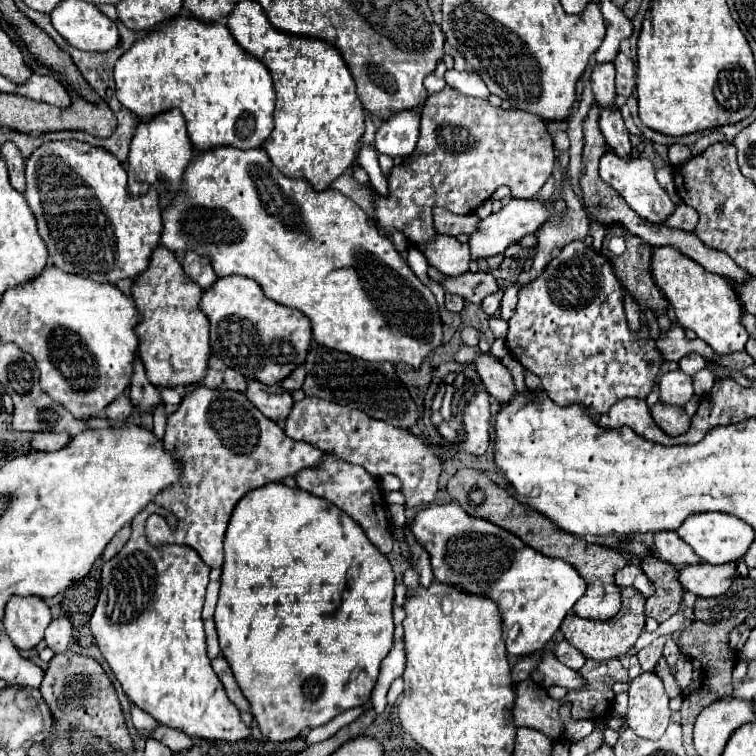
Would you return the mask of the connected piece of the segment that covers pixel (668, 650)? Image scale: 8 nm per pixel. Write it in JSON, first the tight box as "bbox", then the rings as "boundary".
{"bbox":[664,640,680,668],"boundary":[[[668,640],[668,644],[664,646],[664,658],[668,660],[668,664],[670,664],[670,668],[674,668],[676,666],[676,660],[678,660],[678,656],[680,656],[680,650],[678,650],[678,646],[676,646],[676,640]]]}

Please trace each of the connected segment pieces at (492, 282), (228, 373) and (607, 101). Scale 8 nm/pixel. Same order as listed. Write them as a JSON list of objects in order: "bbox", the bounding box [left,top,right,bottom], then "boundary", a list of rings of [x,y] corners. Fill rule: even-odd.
[{"bbox":[444,272,498,302],"boundary":[[[466,272],[456,278],[444,278],[446,292],[462,296],[466,302],[482,302],[486,296],[498,292],[496,278],[490,272]]]},{"bbox":[224,368,248,392],"boundary":[[[232,368],[224,370],[224,384],[226,384],[230,390],[236,390],[236,392],[246,392],[246,386],[248,386],[246,378],[244,378],[240,372],[232,370]]]},{"bbox":[590,64,616,108],"boundary":[[[596,64],[590,76],[590,84],[592,84],[594,98],[602,108],[616,108],[614,64]]]}]

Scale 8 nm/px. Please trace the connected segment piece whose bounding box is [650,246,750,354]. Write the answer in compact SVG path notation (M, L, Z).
M668 246L652 250L650 274L654 284L660 288L660 292L674 308L676 320L684 330L694 330L700 340L710 344L720 354L744 350L744 344L750 334L740 324L740 302L736 300L736 292L732 292L732 286L724 276L706 272L692 258Z

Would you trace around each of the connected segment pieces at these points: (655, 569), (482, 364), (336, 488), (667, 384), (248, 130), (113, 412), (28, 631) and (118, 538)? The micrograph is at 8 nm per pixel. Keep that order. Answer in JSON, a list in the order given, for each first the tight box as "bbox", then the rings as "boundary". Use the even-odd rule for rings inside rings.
[{"bbox":[640,558,684,622],"boundary":[[[660,558],[642,560],[640,566],[656,588],[656,594],[646,598],[646,616],[664,622],[672,614],[676,614],[684,596],[684,590],[678,582],[678,570],[674,566],[668,566]]]},{"bbox":[474,354,516,404],"boundary":[[[478,354],[474,368],[480,374],[488,392],[500,404],[508,404],[516,396],[512,374],[506,370],[506,366],[498,358],[494,358],[492,354]]]},{"bbox":[296,456,394,554],"boundary":[[[326,456],[324,464],[314,470],[304,470],[296,476],[296,484],[300,490],[310,492],[318,498],[328,500],[330,504],[338,506],[340,510],[344,510],[350,518],[354,518],[362,530],[366,532],[368,540],[382,552],[388,554],[394,546],[394,538],[390,534],[390,522],[384,514],[384,496],[378,490],[378,480],[374,476],[370,476],[362,466],[354,466],[354,464],[344,464],[344,460],[336,460],[336,456]]]},{"bbox":[660,370,694,406],"boundary":[[[680,370],[660,376],[660,402],[670,406],[684,406],[694,394],[692,378]]]},{"bbox":[116,16,274,150],"boundary":[[[178,16],[164,26],[166,28],[162,30],[150,32],[148,38],[138,40],[116,62],[116,96],[122,106],[134,112],[140,120],[150,120],[168,108],[180,108],[196,150],[212,150],[218,146],[234,146],[242,150],[260,148],[274,128],[274,86],[268,68],[244,52],[224,24]]]},{"bbox":[106,394,132,422],"boundary":[[[122,394],[120,398],[116,398],[108,408],[106,408],[106,416],[110,420],[118,420],[118,422],[124,422],[132,412],[132,404],[128,400],[128,394]]]},{"bbox":[2,596,50,650],"boundary":[[[12,596],[2,622],[18,650],[32,650],[42,642],[50,620],[50,608],[42,598]]]},{"bbox":[102,524,130,560],"boundary":[[[126,524],[120,532],[116,532],[116,536],[110,540],[110,544],[106,546],[106,550],[104,550],[104,554],[102,554],[102,560],[110,560],[112,556],[116,556],[120,550],[122,550],[122,546],[128,542],[128,538],[130,538],[130,526]]]}]

